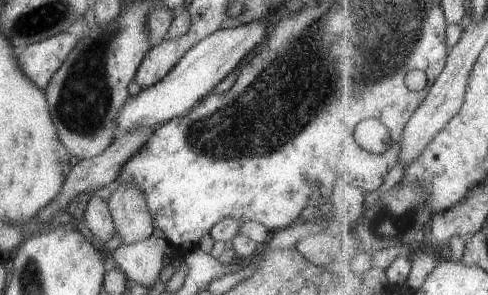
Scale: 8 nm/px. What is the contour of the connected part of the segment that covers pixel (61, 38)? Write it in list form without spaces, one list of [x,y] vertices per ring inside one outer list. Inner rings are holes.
[[[61,33],[27,46],[17,55],[19,68],[37,88],[45,90],[77,42],[79,39],[75,34]]]

